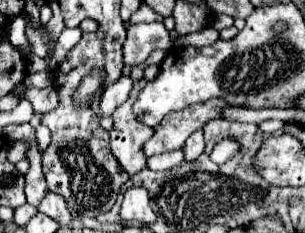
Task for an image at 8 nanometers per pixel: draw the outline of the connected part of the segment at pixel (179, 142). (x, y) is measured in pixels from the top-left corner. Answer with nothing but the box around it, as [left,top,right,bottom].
[145,98,229,158]

